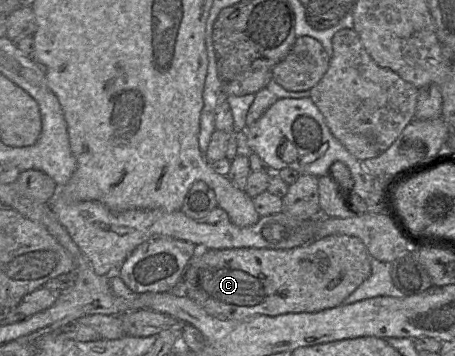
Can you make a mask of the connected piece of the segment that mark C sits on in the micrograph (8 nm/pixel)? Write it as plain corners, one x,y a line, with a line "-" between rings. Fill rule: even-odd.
336,234
290,249
199,249
189,260
181,280
186,287
185,297
209,315
223,320
246,320
257,315
318,312
336,307
343,304
370,273
370,255
363,242
357,237

